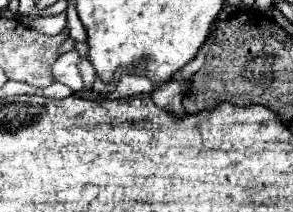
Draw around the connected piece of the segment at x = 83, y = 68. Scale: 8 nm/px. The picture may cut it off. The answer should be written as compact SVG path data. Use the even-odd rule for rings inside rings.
M82 58L81 62L79 63L79 71L84 80L84 88L89 90L89 88L93 87L94 78L96 78L96 71L93 65L87 60L86 58Z

